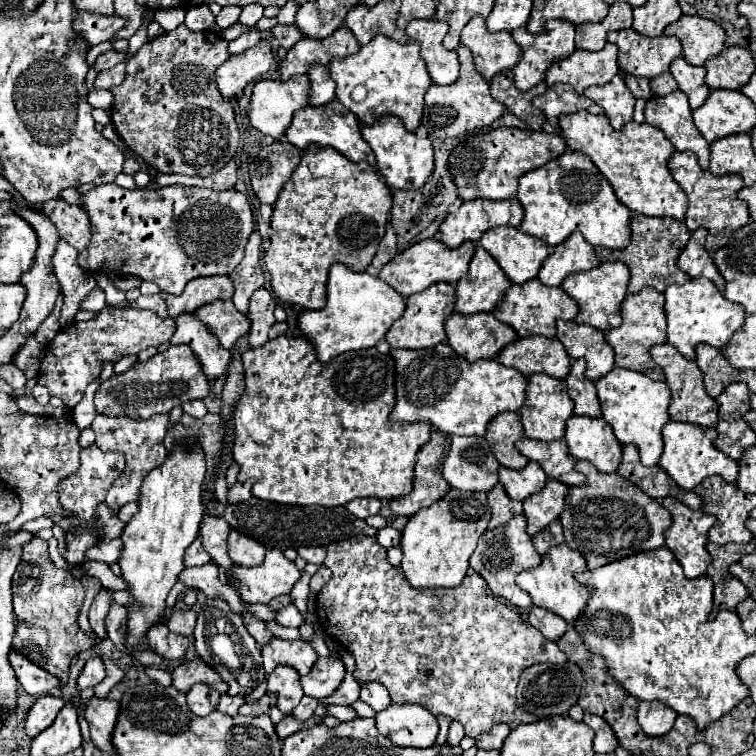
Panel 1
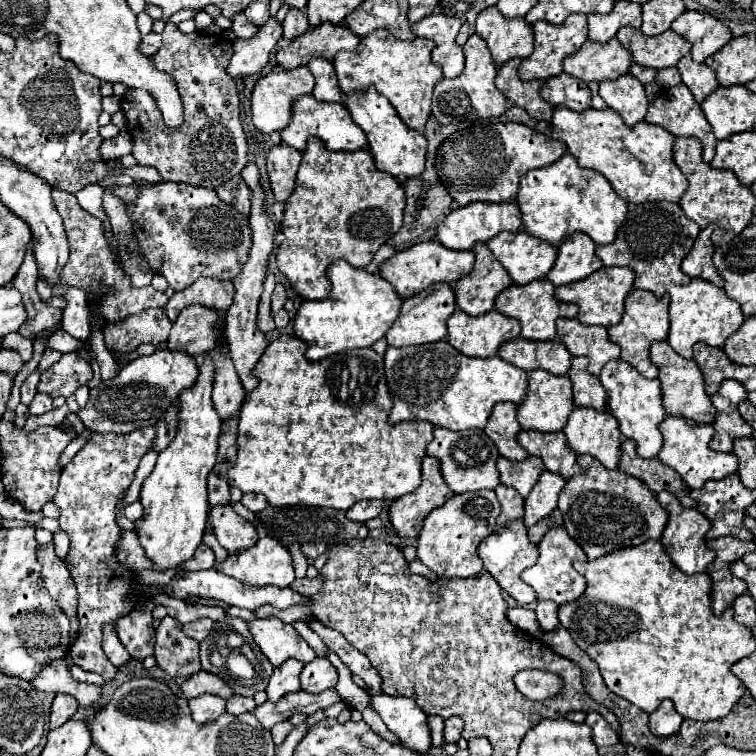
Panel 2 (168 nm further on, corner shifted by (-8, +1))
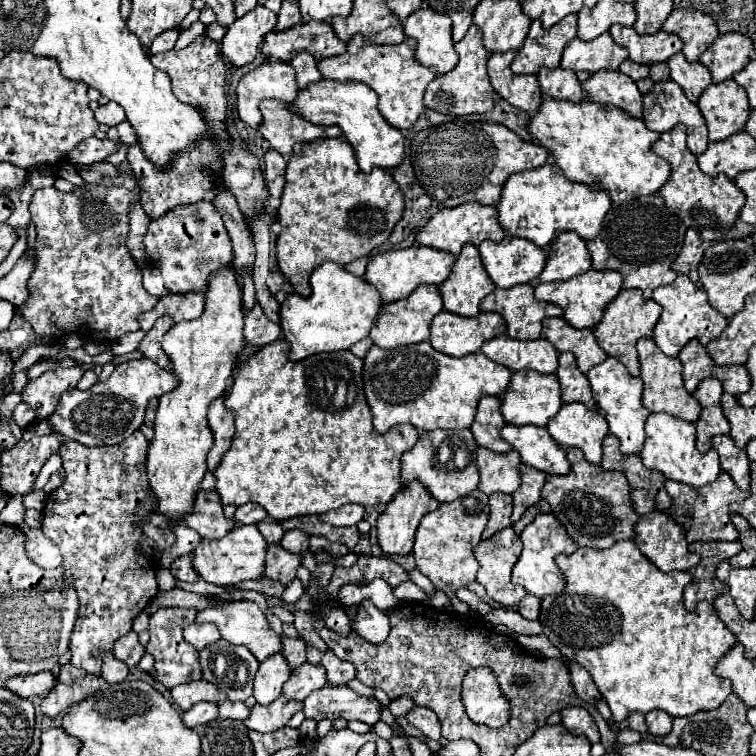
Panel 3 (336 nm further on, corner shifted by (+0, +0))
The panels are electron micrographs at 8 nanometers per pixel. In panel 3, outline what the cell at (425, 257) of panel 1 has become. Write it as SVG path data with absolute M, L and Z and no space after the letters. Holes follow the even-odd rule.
M427 246L389 250L389 252L383 252L383 254L377 254L375 258L371 258L363 280L369 282L381 294L383 304L389 304L389 302L397 302L401 298L407 298L419 284L439 286L447 278L447 274L451 272L453 262L455 262L453 254L447 254L447 252L441 252L435 248L427 248Z

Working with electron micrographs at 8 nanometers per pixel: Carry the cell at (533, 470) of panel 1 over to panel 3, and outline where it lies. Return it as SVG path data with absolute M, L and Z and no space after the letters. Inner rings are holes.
M483 446L477 448L477 470L479 470L479 490L487 496L493 492L513 494L519 488L519 454L509 450L505 454L495 454Z

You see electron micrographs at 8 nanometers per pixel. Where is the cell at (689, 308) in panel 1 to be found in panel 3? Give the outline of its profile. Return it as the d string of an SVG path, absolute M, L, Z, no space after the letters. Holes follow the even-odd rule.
M679 274L673 284L657 288L653 292L653 300L663 306L661 318L653 330L653 342L667 356L677 356L679 350L693 338L697 338L705 346L707 342L715 340L727 326L727 320L707 302L707 294L701 288L697 288L685 274Z

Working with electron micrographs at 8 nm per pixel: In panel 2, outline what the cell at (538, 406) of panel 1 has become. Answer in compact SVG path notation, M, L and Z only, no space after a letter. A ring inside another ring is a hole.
M531 371L529 393L527 393L527 399L517 409L517 419L525 431L557 433L557 431L563 431L563 425L567 425L567 419L573 407L575 405L573 405L571 381L567 375L553 375L549 371Z

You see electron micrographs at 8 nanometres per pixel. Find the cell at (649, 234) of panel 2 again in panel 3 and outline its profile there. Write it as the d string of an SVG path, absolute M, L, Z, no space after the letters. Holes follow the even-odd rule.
M651 194L651 196L643 196L637 200L613 206L603 220L603 230L599 232L599 236L587 240L587 248L591 252L595 270L621 272L623 274L623 288L639 288L643 292L643 296L649 300L655 288L667 286L677 278L677 274L671 270L671 264L679 256L679 250L681 250L683 238L685 238L685 230L687 228L683 226L683 222L677 218L677 214L673 210L669 210L665 206L663 198L659 198L657 194Z

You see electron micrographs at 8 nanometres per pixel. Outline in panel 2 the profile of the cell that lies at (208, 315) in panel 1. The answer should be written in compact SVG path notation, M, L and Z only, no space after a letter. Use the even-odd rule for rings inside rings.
M189 305L175 319L167 345L173 351L185 351L195 357L219 347L221 341L221 315L203 305Z

